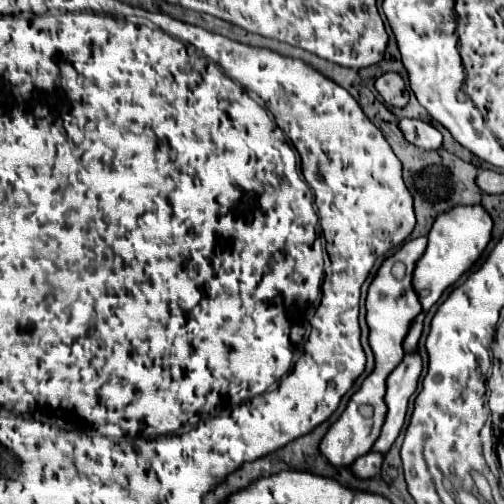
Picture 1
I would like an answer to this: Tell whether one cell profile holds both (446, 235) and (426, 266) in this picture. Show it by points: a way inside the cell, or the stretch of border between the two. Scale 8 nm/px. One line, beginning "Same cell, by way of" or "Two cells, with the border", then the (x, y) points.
Same cell, by way of (451, 260), (427, 270)

